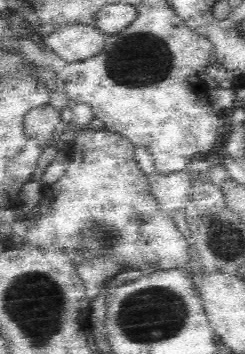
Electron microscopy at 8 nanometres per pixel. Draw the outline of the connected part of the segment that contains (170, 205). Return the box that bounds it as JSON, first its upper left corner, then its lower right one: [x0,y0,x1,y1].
[135,147,192,218]

